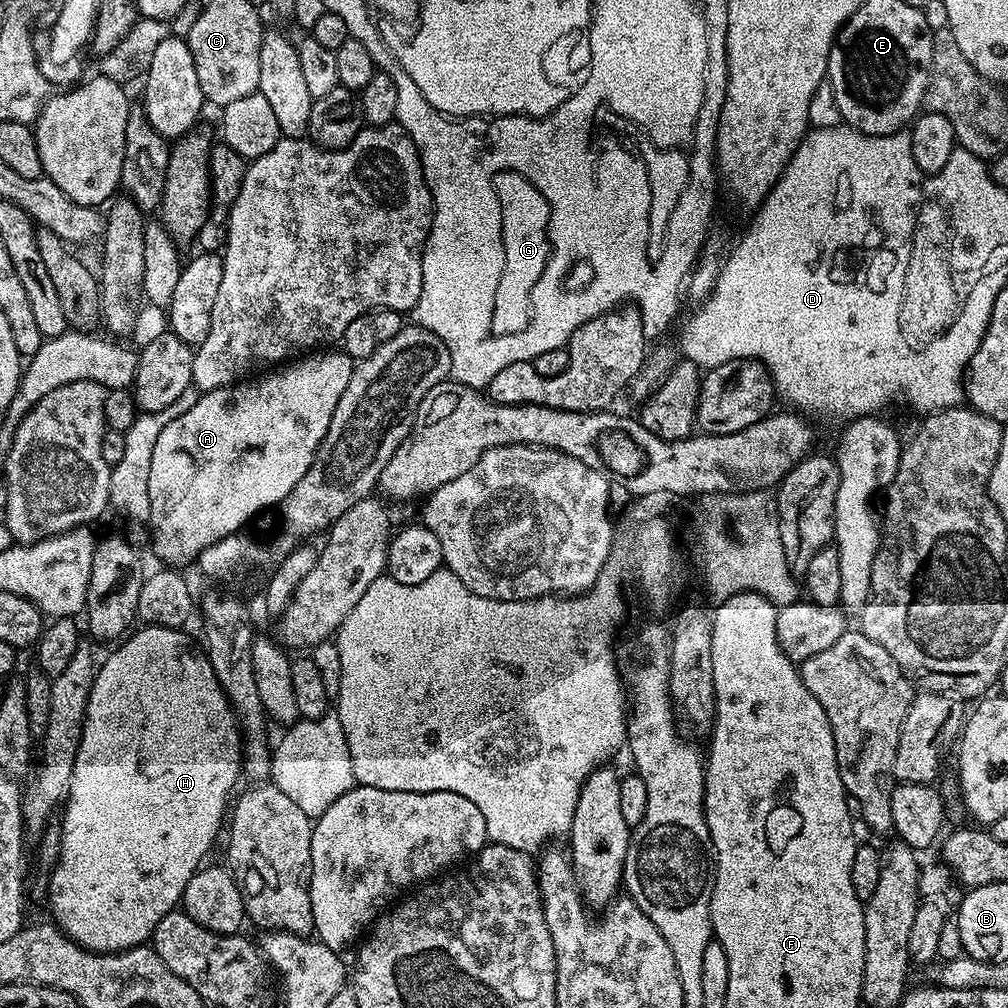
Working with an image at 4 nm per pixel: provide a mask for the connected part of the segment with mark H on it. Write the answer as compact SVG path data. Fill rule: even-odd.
M157 624L140 626L140 629L138 628L139 627L137 627L135 631L123 641L123 643L116 646L121 646L121 648L114 649L113 652L105 658L104 665L101 663L99 667L95 669L93 689L90 690L88 709L85 712L84 733L81 735L81 742L78 746L77 758L74 762L73 776L70 778L66 803L62 808L62 810L64 809L64 825L59 825L58 828L60 834L60 854L54 867L51 869L51 872L53 871L52 885L48 888L48 896L52 899L52 912L56 915L54 920L60 931L66 933L75 944L81 944L83 948L88 948L91 952L121 952L127 948L139 948L147 945L149 941L151 941L152 932L158 926L158 922L162 922L162 918L166 918L166 914L177 911L178 905L184 899L186 882L190 882L192 875L194 875L194 873L205 863L204 855L211 850L212 843L215 842L216 835L220 832L220 827L222 827L223 824L225 827L226 813L230 808L230 797L237 791L236 783L238 783L239 780L242 780L242 729L240 727L240 722L236 719L236 712L232 709L232 703L226 698L226 694L222 690L222 686L214 674L214 666L210 666L208 657L202 651L201 645L197 643L197 641L196 645L195 642L187 636L187 631L179 628L163 628Z

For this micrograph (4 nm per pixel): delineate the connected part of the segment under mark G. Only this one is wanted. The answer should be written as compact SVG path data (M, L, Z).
M502 174L496 180L502 196L504 206L504 228L506 228L506 242L508 242L508 270L504 272L504 278L500 282L498 290L498 305L504 306L508 300L520 300L516 313L503 313L502 322L494 321L494 330L488 332L490 338L497 340L499 336L515 334L529 327L528 319L532 316L532 307L536 308L538 301L533 297L536 286L544 278L554 254L552 248L556 242L550 242L548 238L548 224L542 232L542 226L546 222L546 206L542 198L536 194L536 190L524 182L522 178L514 174Z

